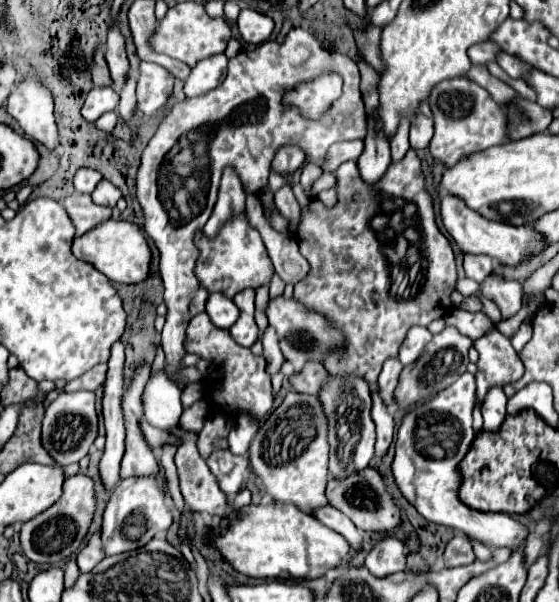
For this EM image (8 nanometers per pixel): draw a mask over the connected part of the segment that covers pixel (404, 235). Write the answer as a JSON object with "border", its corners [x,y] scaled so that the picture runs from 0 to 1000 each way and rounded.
{"border":[[[739,248],[728,254],[728,264],[699,271],[692,291],[685,294],[685,307],[678,304],[678,311],[657,311],[657,304],[642,297],[635,267],[617,267],[606,274],[599,294],[599,344],[581,344],[571,331],[556,331],[553,341],[538,347],[538,364],[524,394],[556,447],[549,460],[528,473],[528,493],[553,513],[585,523],[621,556],[617,593],[603,596],[603,590],[596,590],[581,603],[581,613],[614,630],[646,626],[667,643],[682,620],[685,600],[710,593],[710,583],[739,540],[764,543],[771,533],[807,520],[807,487],[818,470],[814,427],[800,394],[782,380],[775,337],[760,317],[753,267]]]}

